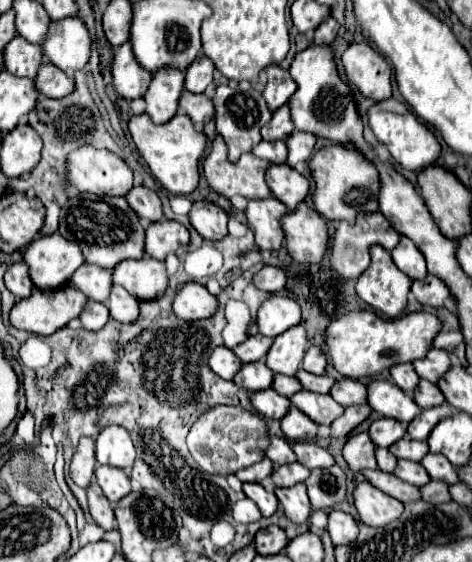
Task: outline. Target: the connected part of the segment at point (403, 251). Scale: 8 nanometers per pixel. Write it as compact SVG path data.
M402 236L398 246L392 250L392 260L394 256L396 256L396 266L412 280L426 276L426 260L422 252L414 246L414 242L410 242L406 236Z

